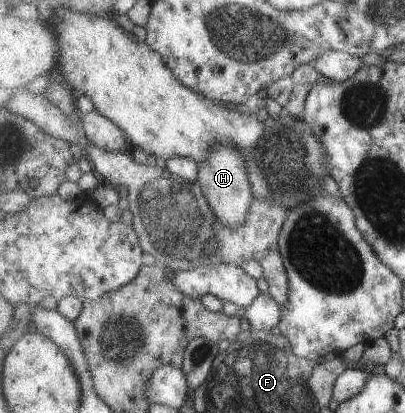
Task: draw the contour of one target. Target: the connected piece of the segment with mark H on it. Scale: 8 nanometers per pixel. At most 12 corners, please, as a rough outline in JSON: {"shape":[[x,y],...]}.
{"shape":[[226,144],[199,165],[219,220],[238,227],[255,197],[245,157]]}

